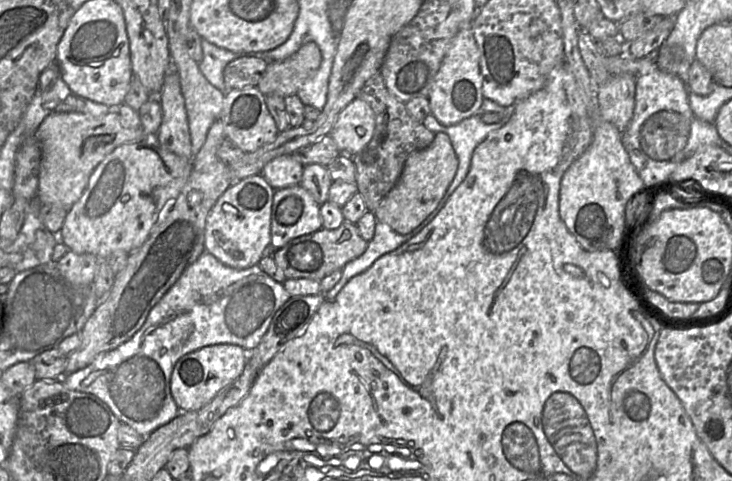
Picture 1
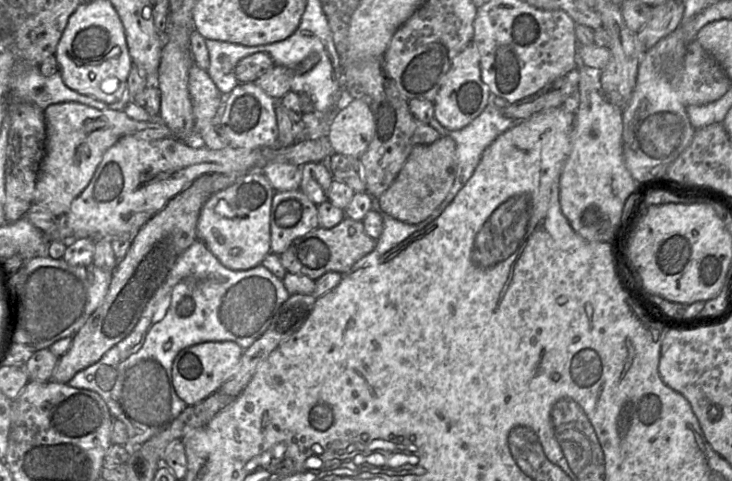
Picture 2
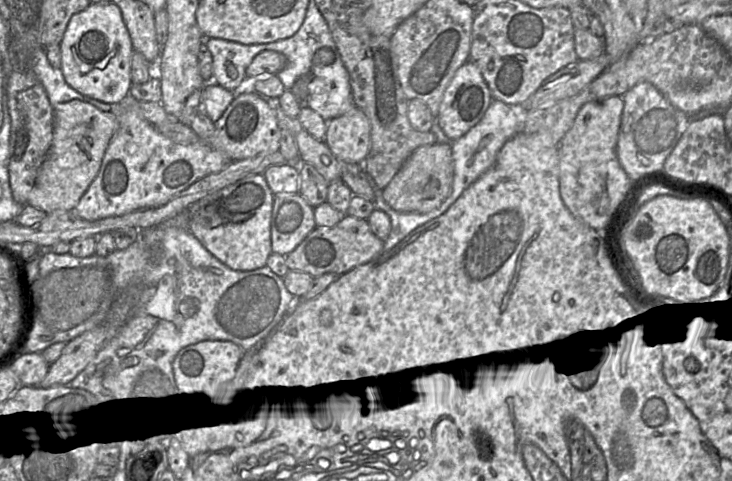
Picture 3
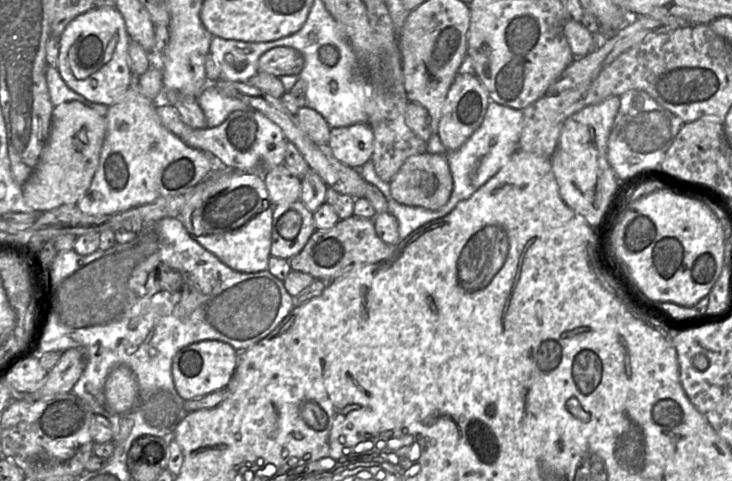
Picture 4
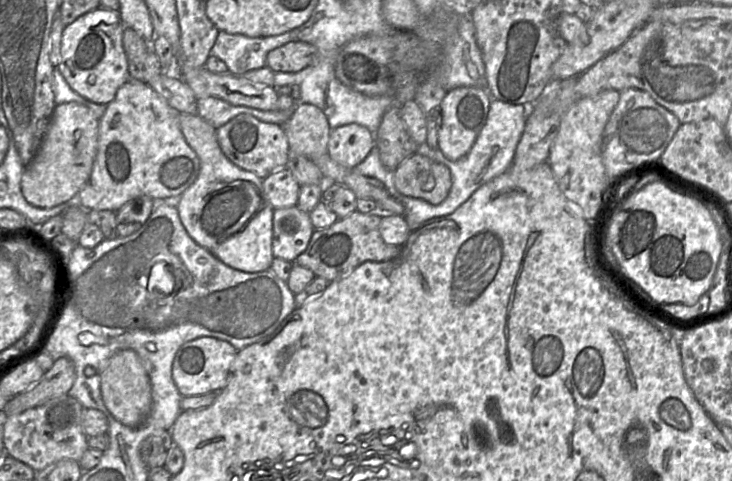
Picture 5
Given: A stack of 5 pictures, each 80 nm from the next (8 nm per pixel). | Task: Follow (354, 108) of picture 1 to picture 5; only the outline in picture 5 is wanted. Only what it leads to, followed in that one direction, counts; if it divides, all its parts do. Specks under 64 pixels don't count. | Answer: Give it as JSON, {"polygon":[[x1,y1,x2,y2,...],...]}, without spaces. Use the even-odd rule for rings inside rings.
{"polygon":[[352,123,331,129,327,153,336,163,354,168,367,157,374,145,374,133]]}

